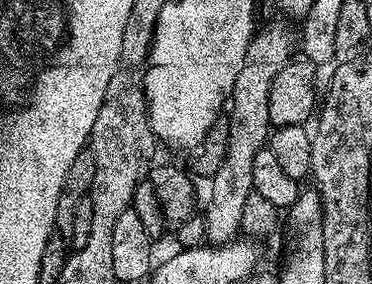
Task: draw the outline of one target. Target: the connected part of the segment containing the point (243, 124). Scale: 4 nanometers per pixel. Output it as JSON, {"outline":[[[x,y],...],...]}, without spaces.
{"outline":[[[282,19],[275,20],[258,29],[249,42],[249,50],[245,50],[245,62],[241,62],[241,71],[237,73],[237,82],[233,82],[229,112],[229,146],[225,150],[225,162],[221,162],[221,170],[210,177],[211,197],[207,200],[207,240],[212,245],[227,244],[240,235],[243,223],[241,216],[245,214],[245,198],[255,186],[253,166],[257,162],[257,154],[268,147],[273,125],[269,118],[269,90],[273,90],[273,78],[285,67],[293,55],[291,49],[291,28]]]}

